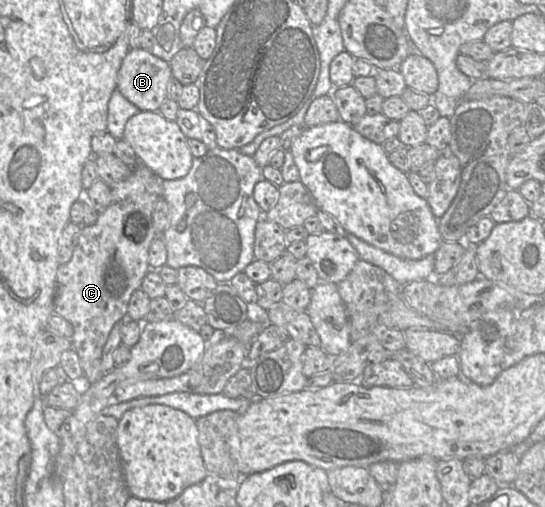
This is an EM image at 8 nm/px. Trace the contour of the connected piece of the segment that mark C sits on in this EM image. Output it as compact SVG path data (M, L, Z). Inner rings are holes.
M138 162L133 166L131 174L125 180L111 187L111 202L102 213L99 213L96 223L92 226L81 226L71 260L58 268L54 312L73 326L72 349L75 349L79 356L84 371L84 385L96 383L103 377L101 371L103 347L113 327L118 322L128 319L127 309L130 297L135 290L141 287L144 276L150 270L148 251L151 242L157 237L152 224L152 212L156 203L164 199L162 181L142 163ZM133 213L137 213L141 217L143 239L140 241L134 241L124 233L125 222Z

